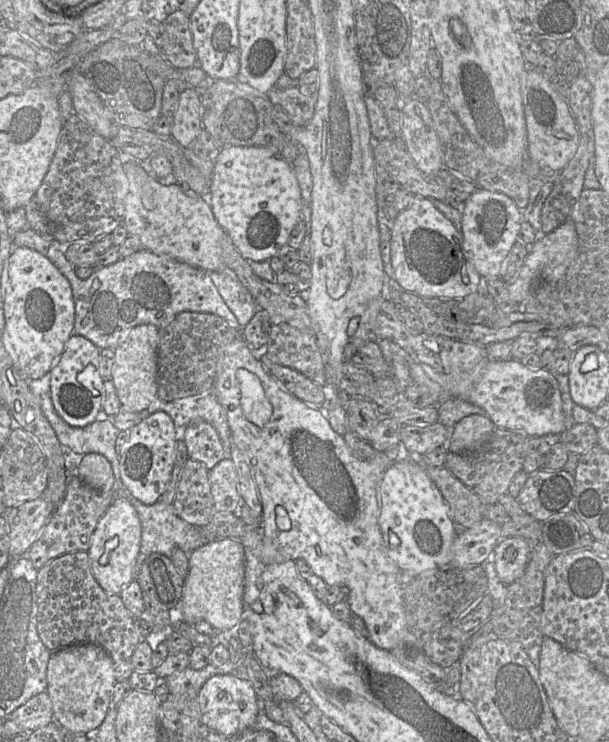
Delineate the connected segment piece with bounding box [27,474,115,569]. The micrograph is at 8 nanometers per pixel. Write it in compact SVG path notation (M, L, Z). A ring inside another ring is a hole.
M72 475L67 483L63 499L56 506L38 539L27 552L27 558L30 559L33 566L36 569L40 569L54 558L63 554L88 551L97 523L114 498L114 492L101 492L89 486L78 475Z

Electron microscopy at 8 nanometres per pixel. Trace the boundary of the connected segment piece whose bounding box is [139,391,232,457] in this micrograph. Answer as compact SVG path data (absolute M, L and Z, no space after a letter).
M213 391L173 401L155 397L147 408L139 412L139 415L140 418L145 418L156 411L165 411L169 414L179 430L194 421L208 422L220 437L225 457L229 457L232 444L230 428L225 411Z

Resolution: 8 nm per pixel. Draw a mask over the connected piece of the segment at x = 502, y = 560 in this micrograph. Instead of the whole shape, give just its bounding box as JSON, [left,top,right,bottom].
[493,538,530,585]

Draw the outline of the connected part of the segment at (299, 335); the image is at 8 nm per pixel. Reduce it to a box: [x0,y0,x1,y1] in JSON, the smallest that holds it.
[266,322,326,388]

